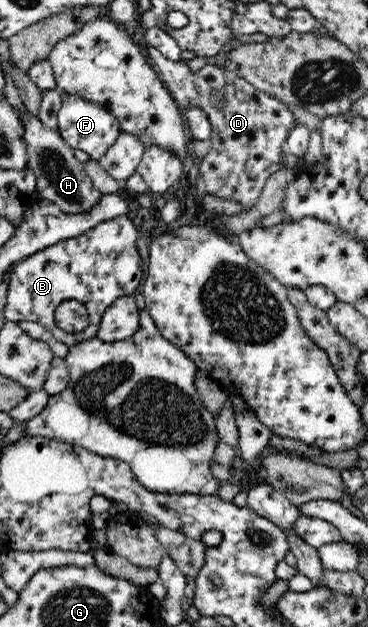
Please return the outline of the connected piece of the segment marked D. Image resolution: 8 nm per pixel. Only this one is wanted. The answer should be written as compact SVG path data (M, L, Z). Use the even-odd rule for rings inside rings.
M146 44L145 55L167 90L172 94L177 106L186 109L202 108L212 123L210 140L212 148L208 155L201 158L200 185L207 194L219 198L232 198L242 206L254 206L262 193L263 187L270 176L281 170L281 158L286 152L285 142L289 132L298 122L289 111L287 103L255 88L250 82L239 78L233 71L226 71L216 65L206 64L196 72L192 72L185 61L172 61L165 58L156 48Z

